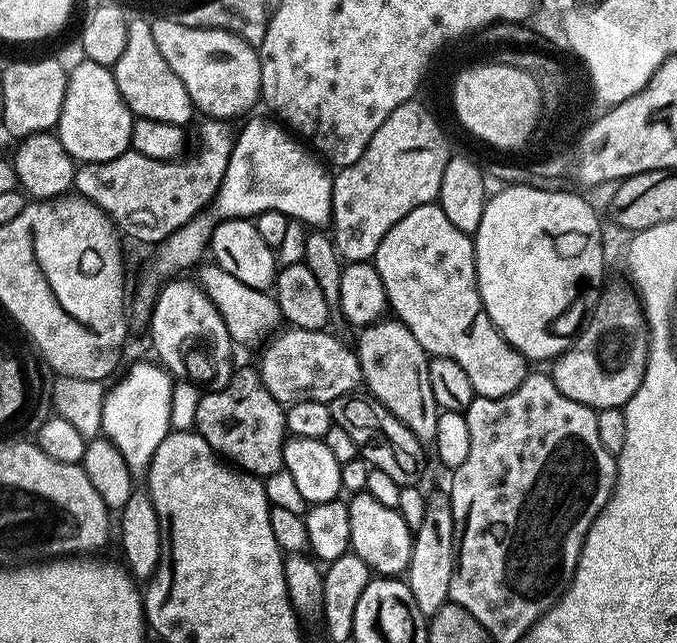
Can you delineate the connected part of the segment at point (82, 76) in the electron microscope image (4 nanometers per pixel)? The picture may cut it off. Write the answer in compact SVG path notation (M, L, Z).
M87 58L81 61L68 72L58 135L73 161L89 164L106 162L129 151L134 117L118 90L113 69Z

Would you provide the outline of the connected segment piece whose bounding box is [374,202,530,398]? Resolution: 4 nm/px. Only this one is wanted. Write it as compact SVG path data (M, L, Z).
M439 203L410 210L382 238L374 263L395 319L408 327L429 357L448 356L458 362L466 370L476 396L502 398L520 387L530 368L524 355L510 347L486 314L476 289L473 237L458 230Z

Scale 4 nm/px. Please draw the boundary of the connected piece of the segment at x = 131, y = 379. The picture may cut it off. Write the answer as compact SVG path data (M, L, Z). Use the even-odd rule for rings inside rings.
M151 363L134 365L117 388L109 387L105 391L102 406L103 435L111 440L134 474L145 471L154 450L170 431L174 380L159 363Z

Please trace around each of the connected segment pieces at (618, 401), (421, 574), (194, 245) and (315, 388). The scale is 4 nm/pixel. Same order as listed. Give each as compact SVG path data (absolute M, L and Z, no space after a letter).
M628 288L603 289L600 301L592 308L584 333L571 341L570 347L557 356L551 365L550 375L558 390L579 404L587 404L593 410L601 408L623 408L629 398L637 392L648 370L648 349L650 347L650 323L641 297Z
M447 491L436 492L424 504L420 525L414 528L412 557L406 569L406 582L425 618L431 618L442 605L449 603L448 591L452 570L456 566L456 531L452 513L452 497Z
M271 119L251 120L247 121L249 124L241 130L240 136L238 132L235 137L228 169L211 204L155 245L156 260L145 266L140 285L130 296L130 324L133 329L147 329L151 325L152 311L161 288L179 273L176 272L179 268L195 269L205 259L204 252L206 256L212 243L212 231L223 220L255 218L264 212L284 212L305 226L324 226L320 224L327 225L331 221L333 177L324 173L325 165L279 123Z
M297 328L271 341L273 344L265 354L264 361L258 364L258 371L266 390L270 390L281 405L287 406L296 400L328 404L340 396L349 395L355 389L352 387L363 381L359 355L348 352L329 332Z

